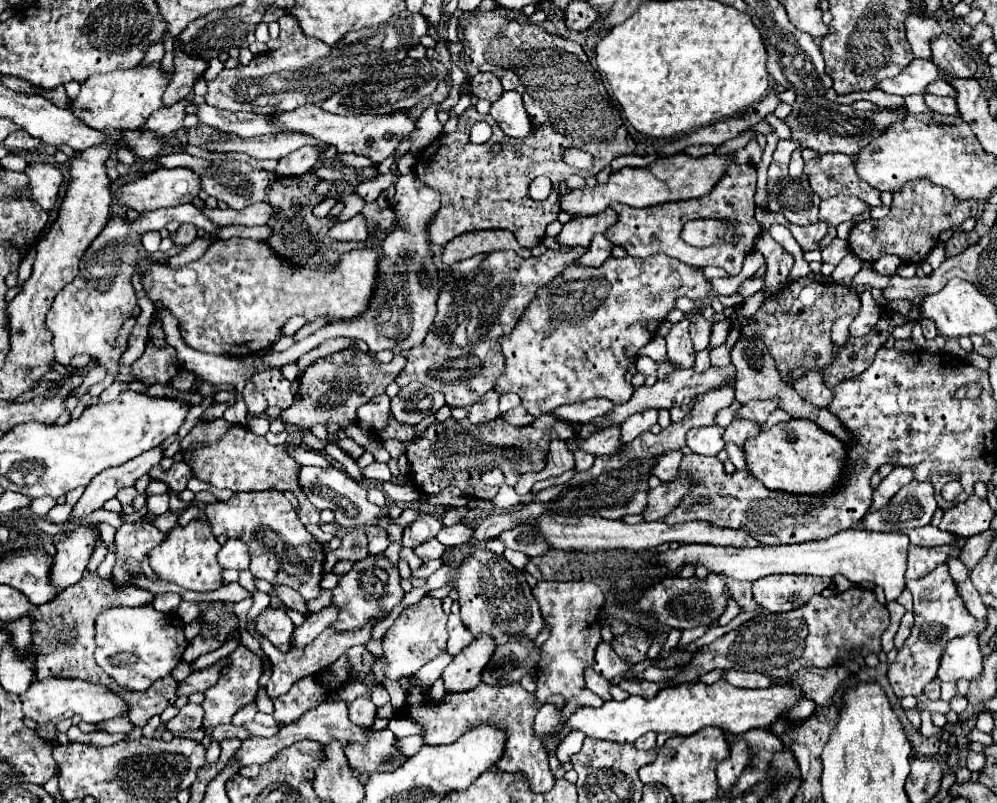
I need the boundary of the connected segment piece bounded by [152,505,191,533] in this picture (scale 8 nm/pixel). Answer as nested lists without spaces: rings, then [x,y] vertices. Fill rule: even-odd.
[[[191,505],[186,506],[183,509],[179,509],[176,511],[168,510],[166,513],[157,516],[152,524],[157,527],[161,532],[167,533],[169,532],[172,528],[175,527],[177,520],[181,513]]]

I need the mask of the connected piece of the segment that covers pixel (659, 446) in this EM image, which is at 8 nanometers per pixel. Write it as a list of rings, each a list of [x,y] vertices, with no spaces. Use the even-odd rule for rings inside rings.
[[[725,384],[721,388],[715,388],[707,394],[699,394],[693,402],[693,410],[681,420],[673,422],[671,426],[663,428],[659,434],[651,434],[649,430],[635,438],[635,442],[629,442],[627,446],[619,448],[611,456],[599,456],[595,458],[595,464],[589,470],[577,472],[569,482],[557,484],[551,488],[545,488],[535,494],[535,498],[525,504],[517,512],[505,512],[505,514],[489,514],[481,524],[475,526],[475,538],[477,540],[491,540],[497,538],[501,532],[509,530],[515,526],[515,522],[523,522],[525,518],[539,518],[543,514],[547,516],[601,516],[609,520],[619,520],[625,514],[641,514],[647,506],[647,478],[651,476],[651,466],[655,464],[657,456],[667,452],[667,450],[679,450],[685,446],[685,434],[691,428],[701,428],[701,426],[711,426],[715,424],[715,414],[735,400],[735,388],[731,384]]]

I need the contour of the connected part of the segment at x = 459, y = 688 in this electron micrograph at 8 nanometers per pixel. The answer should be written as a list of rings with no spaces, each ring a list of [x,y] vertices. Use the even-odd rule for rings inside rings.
[[[479,634],[467,648],[463,648],[441,676],[445,680],[447,692],[463,692],[475,688],[481,682],[481,674],[485,670],[483,666],[489,664],[495,646],[497,644],[489,634]]]

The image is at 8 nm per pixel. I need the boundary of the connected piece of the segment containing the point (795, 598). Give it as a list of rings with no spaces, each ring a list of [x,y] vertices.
[[[781,574],[759,578],[753,584],[753,596],[759,606],[767,612],[789,612],[805,602],[811,596],[821,594],[829,586],[829,578],[819,576],[799,576],[799,574]]]

